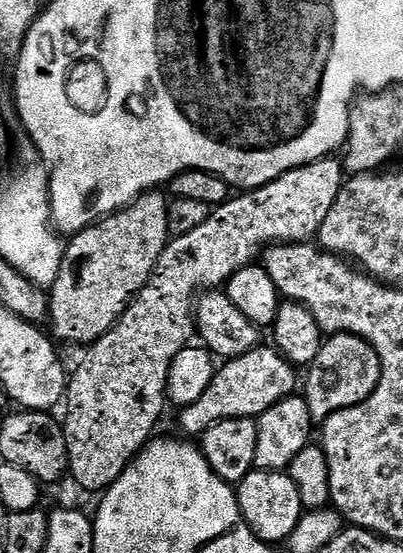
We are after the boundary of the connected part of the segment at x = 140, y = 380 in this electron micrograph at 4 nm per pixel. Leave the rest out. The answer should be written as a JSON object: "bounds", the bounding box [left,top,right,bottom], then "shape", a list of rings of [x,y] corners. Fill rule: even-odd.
{"bounds":[61,159,345,495],"shape":[[[324,159],[322,161],[314,161],[308,165],[303,165],[299,169],[289,171],[285,175],[281,175],[277,179],[273,179],[267,185],[262,185],[260,189],[252,189],[250,191],[240,192],[240,197],[232,196],[223,202],[222,205],[216,205],[212,208],[209,219],[205,219],[205,223],[201,223],[201,227],[196,227],[194,231],[189,231],[189,235],[181,235],[180,237],[171,237],[167,242],[167,246],[161,251],[161,255],[157,259],[157,263],[151,272],[151,278],[145,283],[145,287],[135,300],[128,305],[119,322],[116,323],[104,337],[100,337],[94,345],[86,350],[87,358],[76,367],[75,373],[70,374],[69,384],[65,394],[65,406],[67,405],[67,418],[62,418],[61,424],[63,434],[65,435],[65,443],[67,444],[67,468],[69,477],[72,477],[77,484],[83,489],[92,489],[96,495],[102,494],[120,475],[125,471],[125,467],[131,460],[137,456],[139,450],[152,440],[155,424],[159,421],[159,416],[163,413],[163,405],[165,406],[165,392],[167,390],[167,375],[169,367],[173,363],[173,359],[177,359],[177,355],[182,349],[188,348],[192,344],[191,336],[196,336],[195,327],[195,306],[197,298],[204,291],[214,290],[216,287],[226,286],[227,280],[234,275],[239,269],[244,269],[246,265],[252,264],[262,254],[263,250],[268,247],[274,247],[280,243],[307,243],[318,234],[321,223],[325,223],[325,215],[329,215],[329,207],[333,207],[333,203],[337,199],[337,195],[343,189],[345,180],[345,169],[342,164],[339,165],[335,159]]]}

